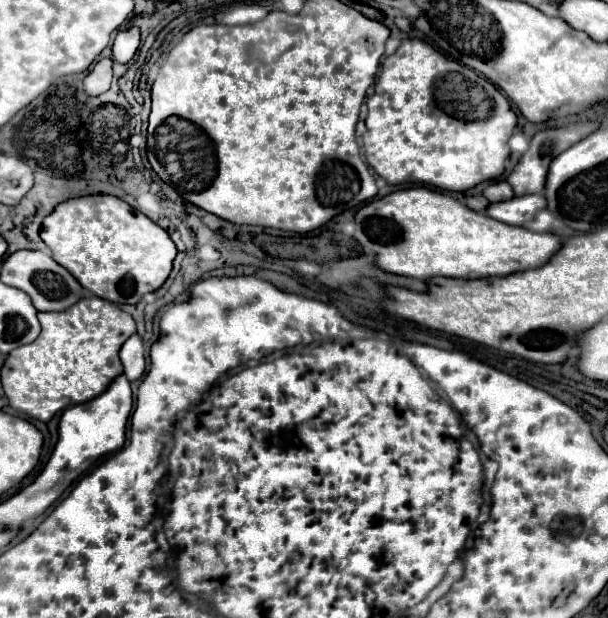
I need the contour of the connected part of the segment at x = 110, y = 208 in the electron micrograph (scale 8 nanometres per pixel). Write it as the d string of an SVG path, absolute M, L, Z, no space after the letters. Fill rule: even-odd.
M107 194L79 196L57 204L57 208L43 220L41 238L51 248L53 260L67 268L83 288L115 304L137 304L141 296L161 288L177 256L177 248L167 230L157 226L145 214L133 210L127 202Z

